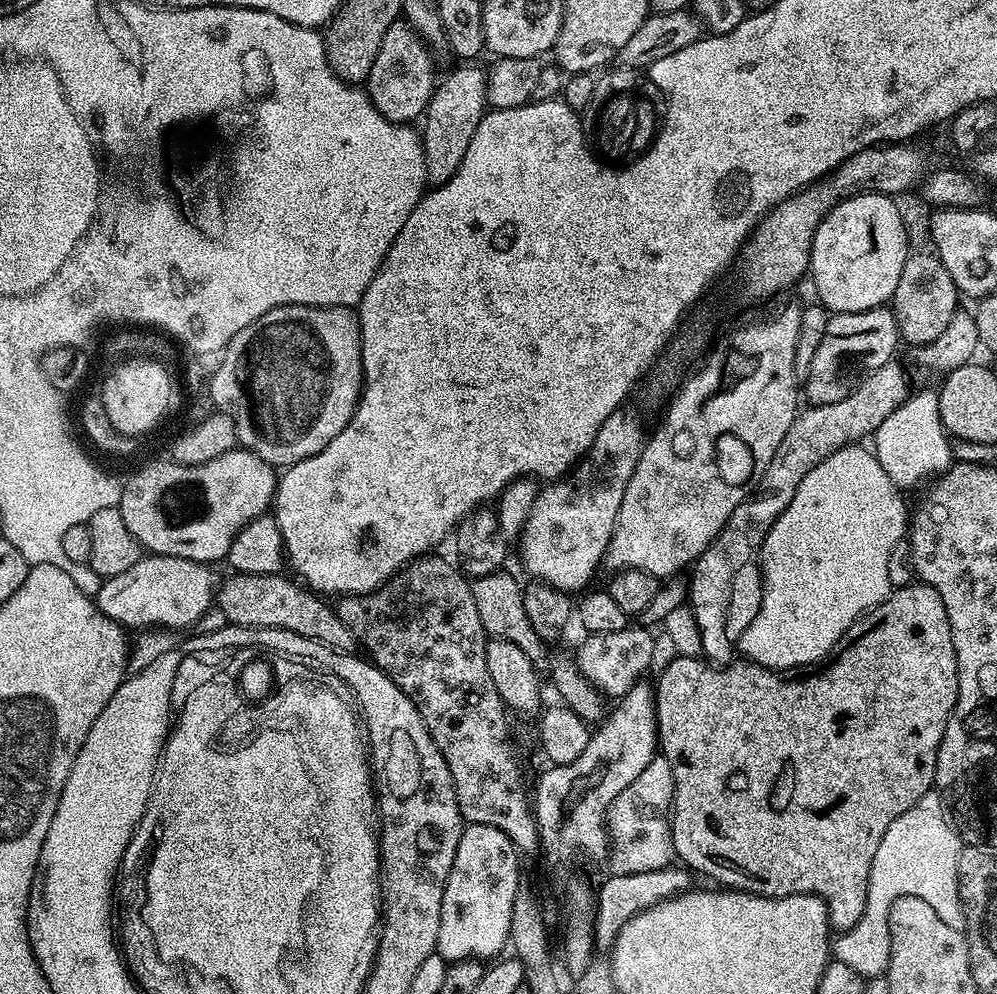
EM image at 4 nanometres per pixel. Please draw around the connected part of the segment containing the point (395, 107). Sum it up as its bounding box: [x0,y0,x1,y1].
[366,18,438,124]

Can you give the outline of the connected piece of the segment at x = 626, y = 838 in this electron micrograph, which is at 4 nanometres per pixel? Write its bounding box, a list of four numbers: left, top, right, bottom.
[608,754,675,876]

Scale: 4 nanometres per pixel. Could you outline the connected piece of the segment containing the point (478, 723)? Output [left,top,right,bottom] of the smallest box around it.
[335,554,540,853]

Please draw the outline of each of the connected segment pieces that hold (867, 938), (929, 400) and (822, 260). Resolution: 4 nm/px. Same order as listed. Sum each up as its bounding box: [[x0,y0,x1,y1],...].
[[831,790,965,978],[874,391,954,489],[810,192,910,313]]

